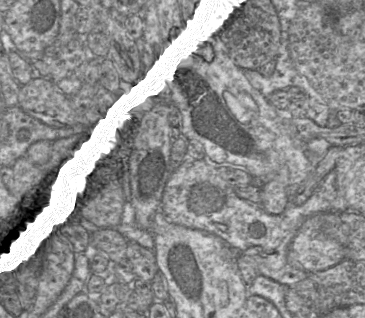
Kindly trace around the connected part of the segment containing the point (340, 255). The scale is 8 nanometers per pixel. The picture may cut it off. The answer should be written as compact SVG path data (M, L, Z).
M316 215L304 221L290 243L287 255L289 264L308 273L328 269L344 258L344 246L319 229Z

